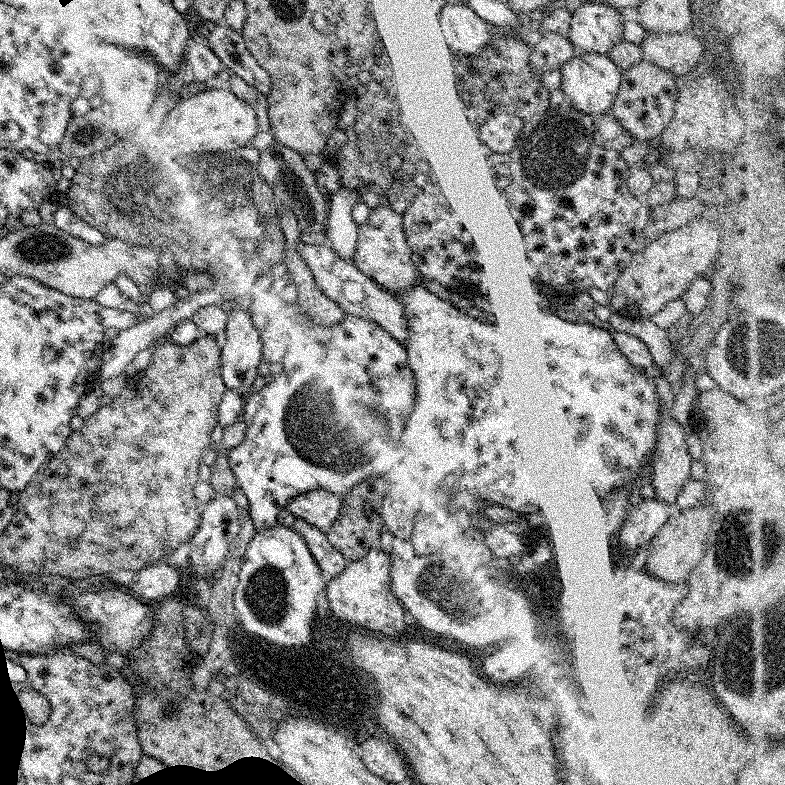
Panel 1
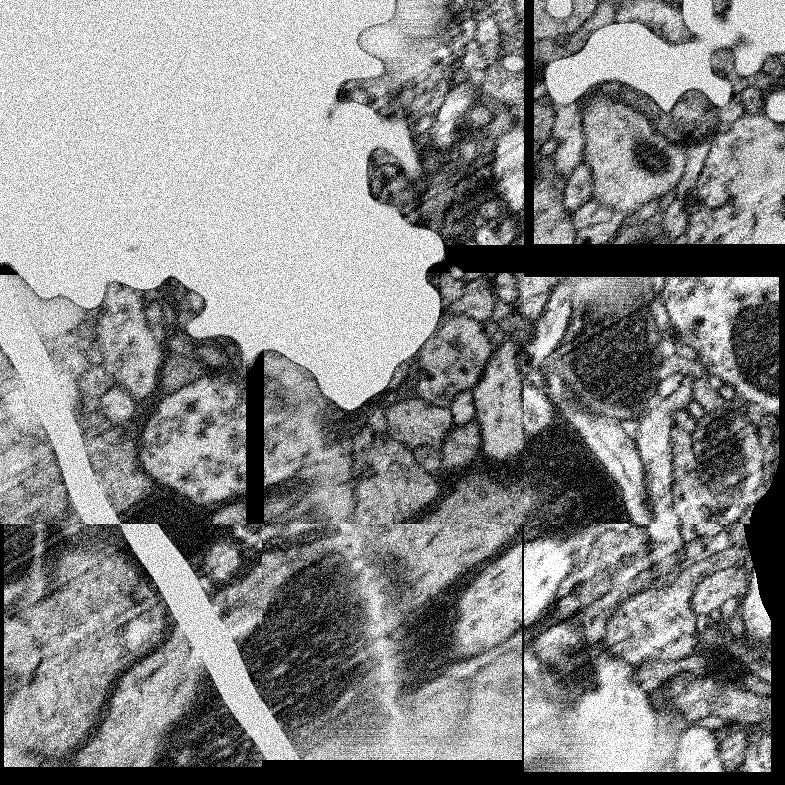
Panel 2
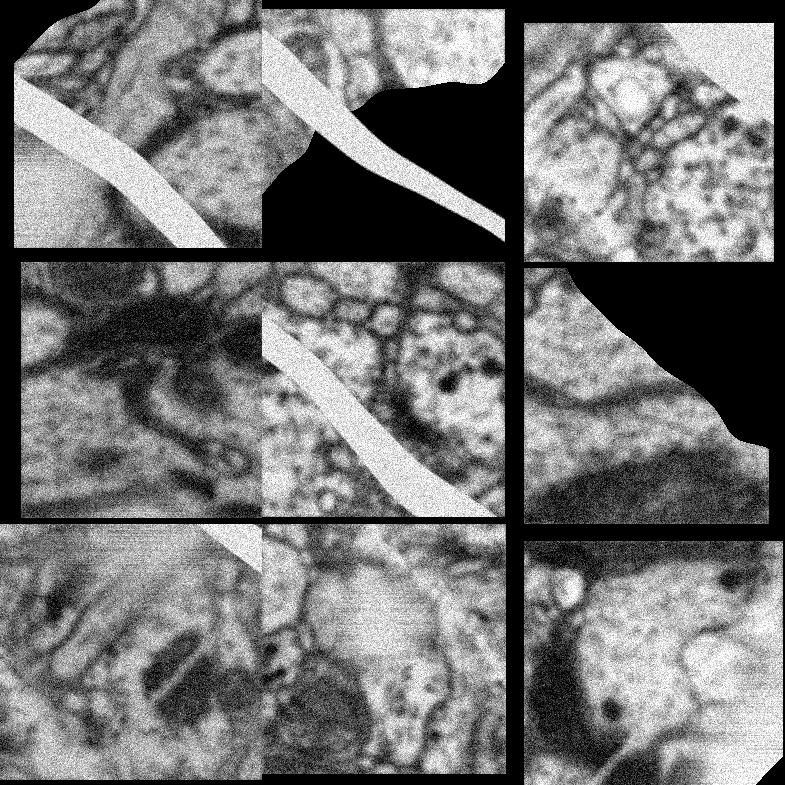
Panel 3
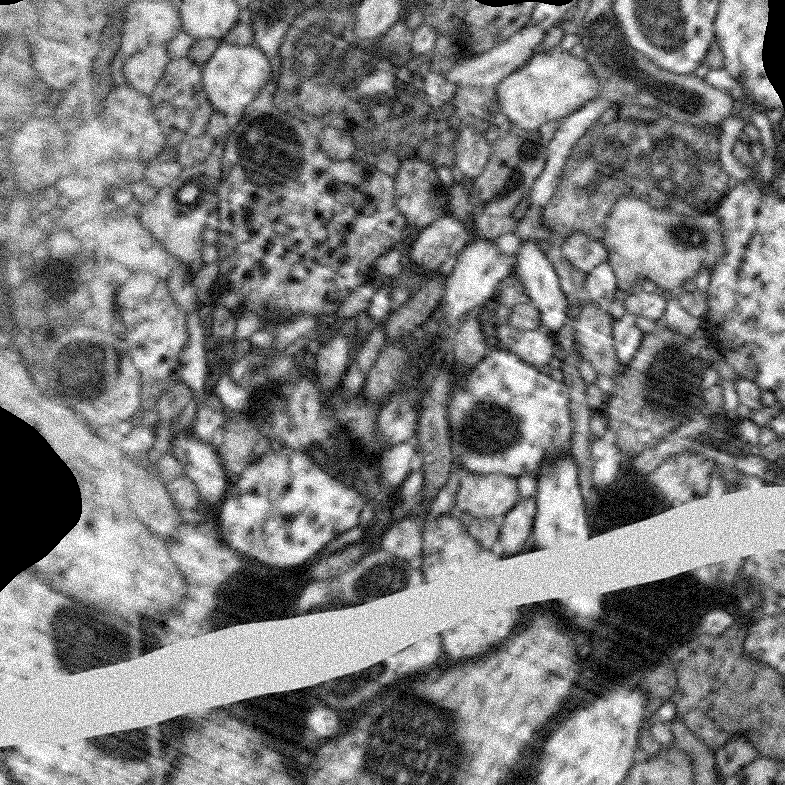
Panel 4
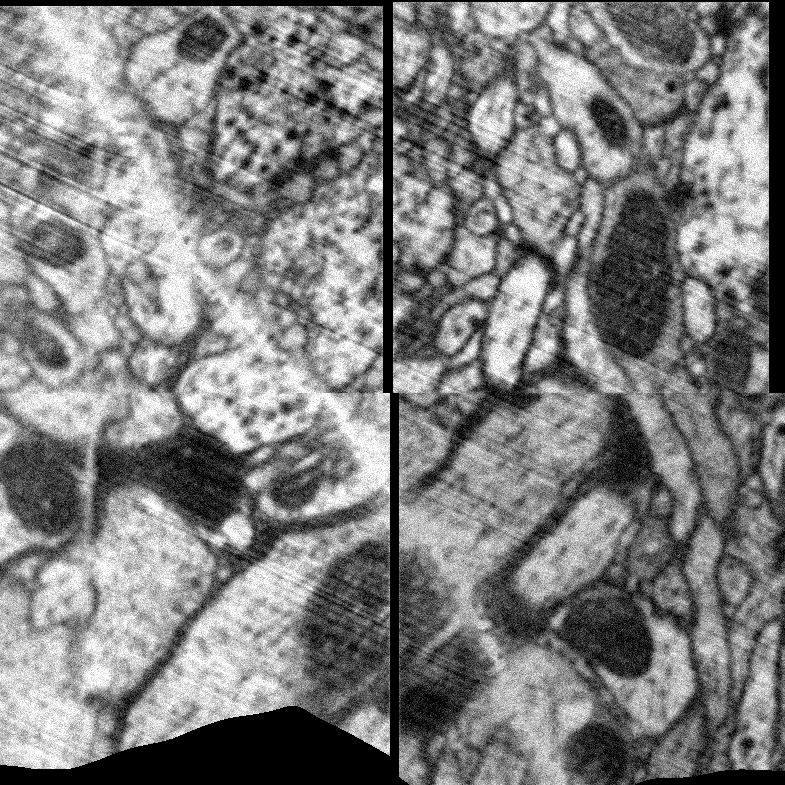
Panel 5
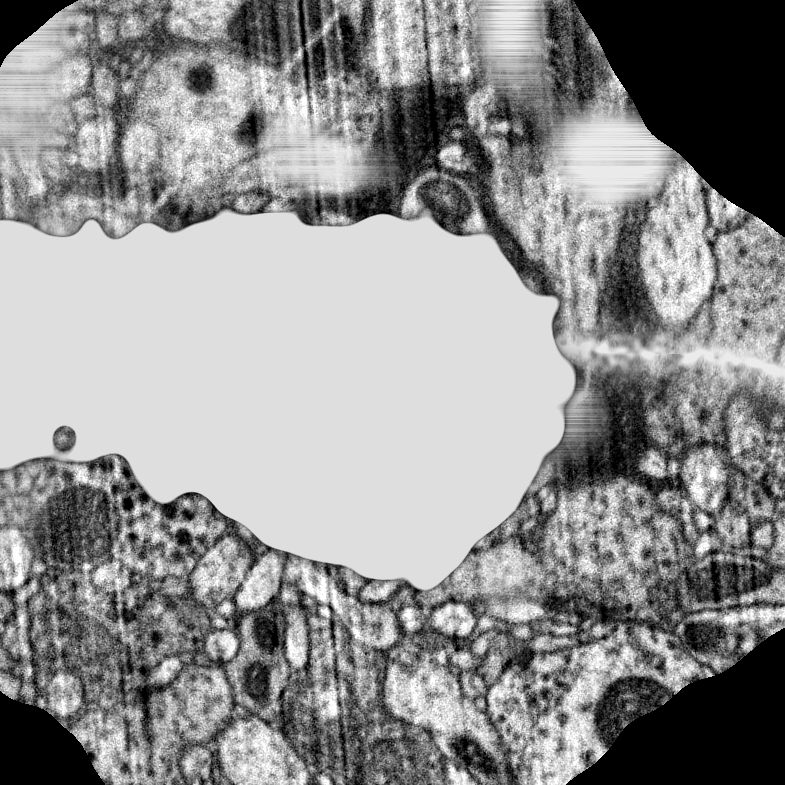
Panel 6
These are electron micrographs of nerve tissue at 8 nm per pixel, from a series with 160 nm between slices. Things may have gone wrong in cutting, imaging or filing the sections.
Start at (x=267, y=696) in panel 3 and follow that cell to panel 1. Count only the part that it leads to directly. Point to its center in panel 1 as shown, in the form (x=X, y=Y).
(x=457, y=26)

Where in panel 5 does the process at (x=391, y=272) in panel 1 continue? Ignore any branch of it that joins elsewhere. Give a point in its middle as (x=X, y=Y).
(x=408, y=48)

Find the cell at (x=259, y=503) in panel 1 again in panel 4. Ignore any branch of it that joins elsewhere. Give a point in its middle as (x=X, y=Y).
(x=506, y=418)

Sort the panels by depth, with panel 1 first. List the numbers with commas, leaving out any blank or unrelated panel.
1, 6, 4, 2, 5, 3

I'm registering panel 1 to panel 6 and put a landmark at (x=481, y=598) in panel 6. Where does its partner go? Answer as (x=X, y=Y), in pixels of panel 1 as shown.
(x=174, y=368)

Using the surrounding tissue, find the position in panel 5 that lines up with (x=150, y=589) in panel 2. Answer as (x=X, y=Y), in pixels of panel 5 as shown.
(x=202, y=550)

